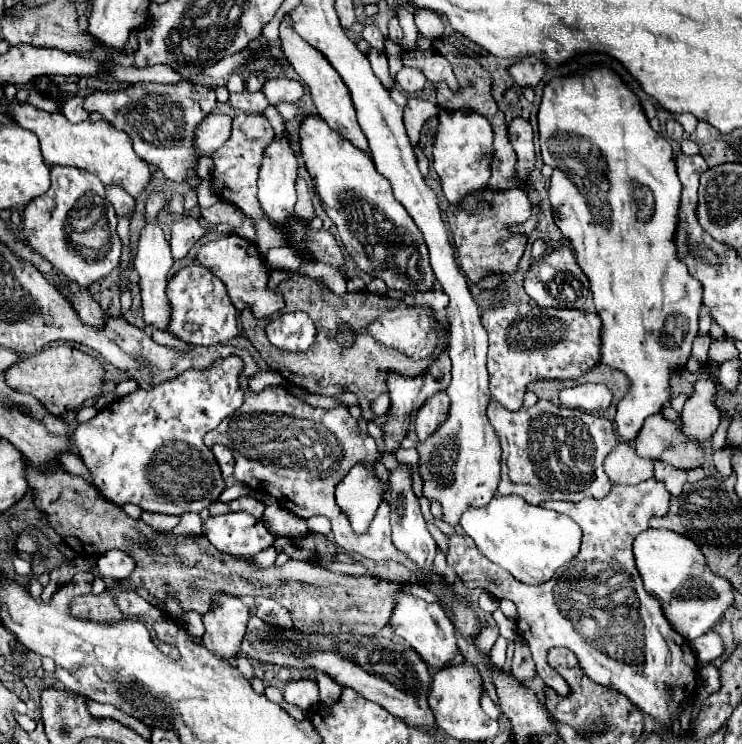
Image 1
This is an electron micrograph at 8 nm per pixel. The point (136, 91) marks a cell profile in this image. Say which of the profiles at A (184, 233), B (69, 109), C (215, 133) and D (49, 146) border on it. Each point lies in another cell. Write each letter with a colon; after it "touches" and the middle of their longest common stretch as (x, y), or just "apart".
A: apart
B: touches (83, 106)
C: touches (193, 134)
D: touches (131, 142)

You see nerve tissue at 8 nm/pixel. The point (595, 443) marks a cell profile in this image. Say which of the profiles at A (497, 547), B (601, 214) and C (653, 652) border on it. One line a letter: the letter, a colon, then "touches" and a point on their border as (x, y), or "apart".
A: touches (521, 497)
B: touches (615, 430)
C: touches (577, 501)

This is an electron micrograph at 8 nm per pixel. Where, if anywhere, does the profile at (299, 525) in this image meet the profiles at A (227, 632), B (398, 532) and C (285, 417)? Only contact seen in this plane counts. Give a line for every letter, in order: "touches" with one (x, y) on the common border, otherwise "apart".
A: apart
B: apart
C: touches (291, 511)

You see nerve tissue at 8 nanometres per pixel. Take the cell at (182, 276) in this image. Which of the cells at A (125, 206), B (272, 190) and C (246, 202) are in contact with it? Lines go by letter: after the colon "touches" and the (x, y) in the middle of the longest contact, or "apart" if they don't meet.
A: apart
B: apart
C: apart

